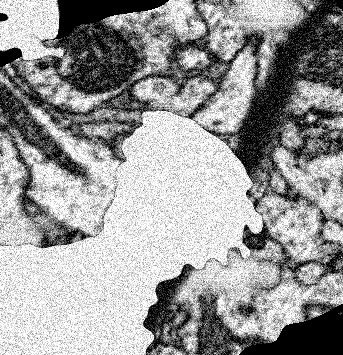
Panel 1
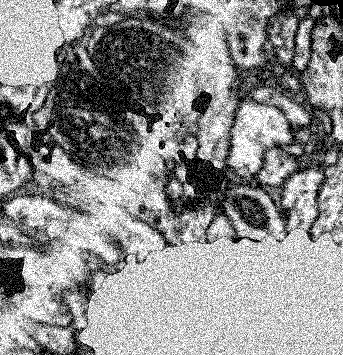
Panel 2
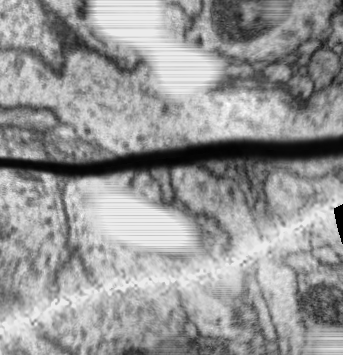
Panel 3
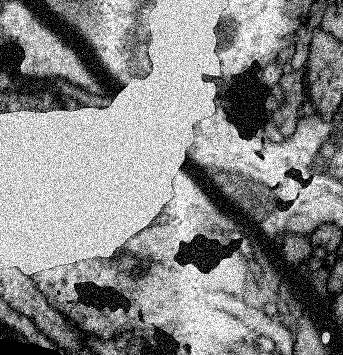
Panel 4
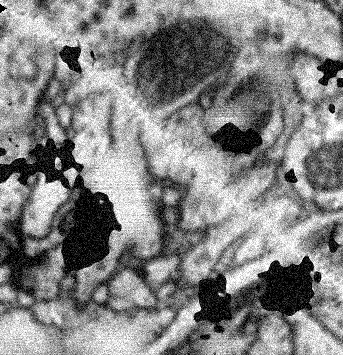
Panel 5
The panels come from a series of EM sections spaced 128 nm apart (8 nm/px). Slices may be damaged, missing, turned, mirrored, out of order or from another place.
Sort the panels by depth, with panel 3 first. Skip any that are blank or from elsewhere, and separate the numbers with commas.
3, 4, 1, 5, 2

